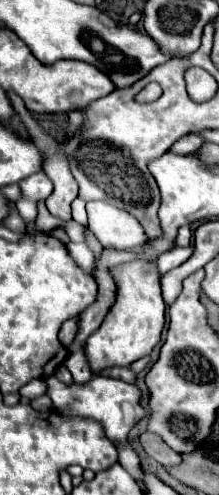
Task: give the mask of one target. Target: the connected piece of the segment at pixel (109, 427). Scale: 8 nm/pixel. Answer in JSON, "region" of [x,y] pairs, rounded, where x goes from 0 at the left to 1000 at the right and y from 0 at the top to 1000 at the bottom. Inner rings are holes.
{"region":[[[224,762],[215,778],[224,778],[215,798],[233,802],[260,830],[279,830],[306,842],[361,838],[361,842],[416,842],[416,846],[452,851],[507,891],[580,891],[589,871],[644,846],[671,842],[671,826],[635,818],[644,790],[616,778],[571,774],[553,766],[425,762],[397,778],[342,778],[342,774],[333,778],[288,778],[260,762]],[[288,818],[306,818],[306,826],[288,826]]]}

